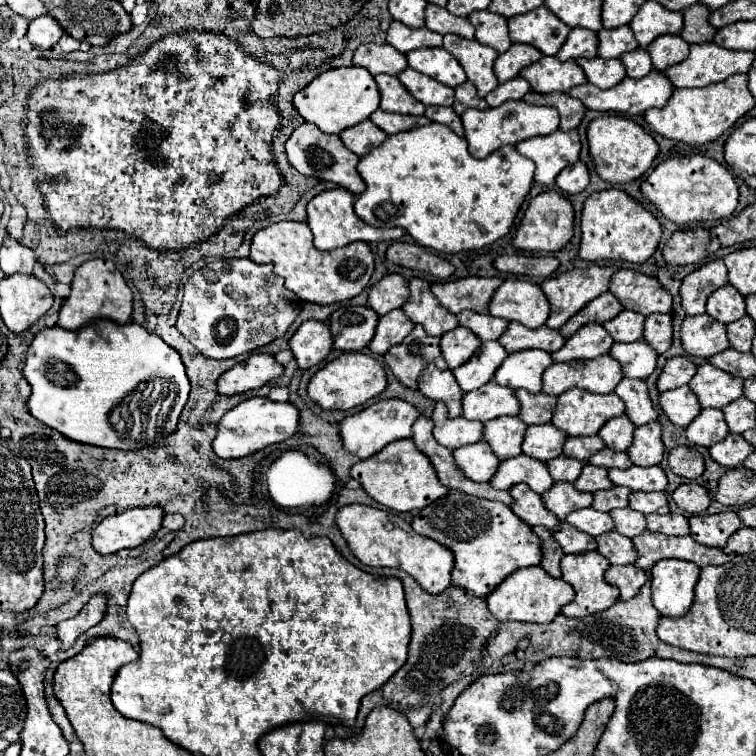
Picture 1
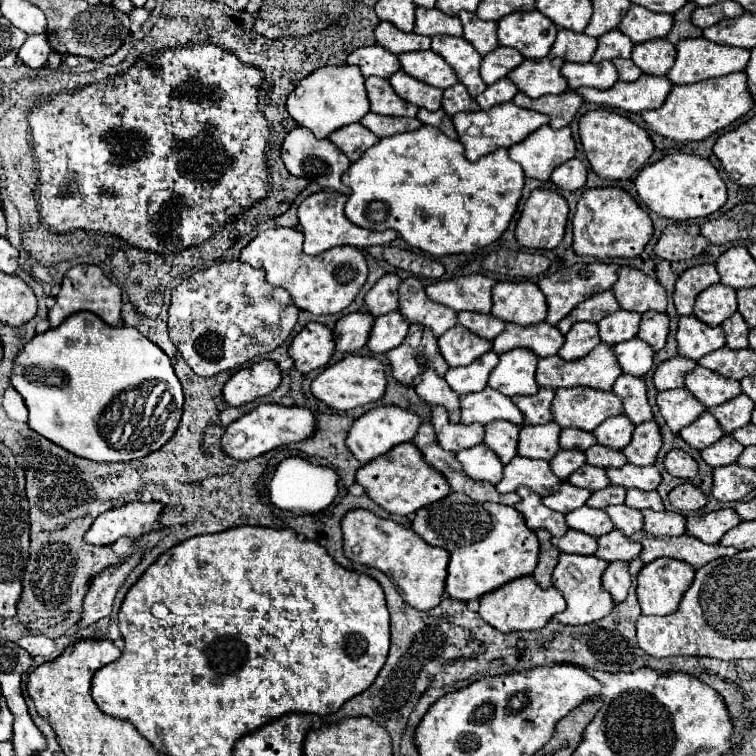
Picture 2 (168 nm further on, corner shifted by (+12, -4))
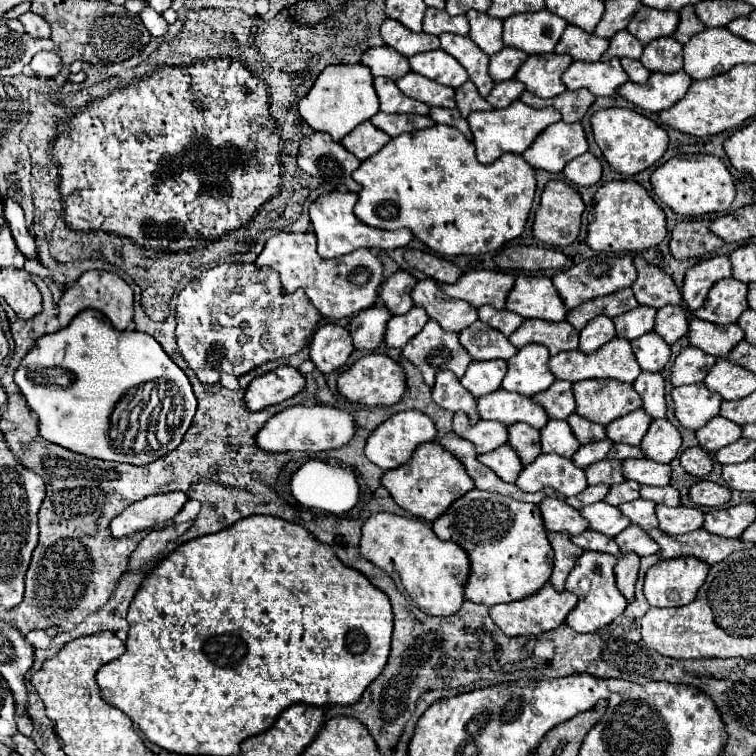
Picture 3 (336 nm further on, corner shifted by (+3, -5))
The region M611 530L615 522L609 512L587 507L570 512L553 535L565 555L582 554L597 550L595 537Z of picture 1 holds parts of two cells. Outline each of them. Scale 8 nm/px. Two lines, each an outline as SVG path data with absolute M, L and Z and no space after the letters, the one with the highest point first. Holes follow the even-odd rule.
M591 507L570 512L566 516L565 522L593 537L598 537L600 534L615 530L615 522L609 512L598 511Z
M561 521L561 527L553 533L554 539L560 544L564 554L582 554L597 550L595 537L571 526L568 522Z

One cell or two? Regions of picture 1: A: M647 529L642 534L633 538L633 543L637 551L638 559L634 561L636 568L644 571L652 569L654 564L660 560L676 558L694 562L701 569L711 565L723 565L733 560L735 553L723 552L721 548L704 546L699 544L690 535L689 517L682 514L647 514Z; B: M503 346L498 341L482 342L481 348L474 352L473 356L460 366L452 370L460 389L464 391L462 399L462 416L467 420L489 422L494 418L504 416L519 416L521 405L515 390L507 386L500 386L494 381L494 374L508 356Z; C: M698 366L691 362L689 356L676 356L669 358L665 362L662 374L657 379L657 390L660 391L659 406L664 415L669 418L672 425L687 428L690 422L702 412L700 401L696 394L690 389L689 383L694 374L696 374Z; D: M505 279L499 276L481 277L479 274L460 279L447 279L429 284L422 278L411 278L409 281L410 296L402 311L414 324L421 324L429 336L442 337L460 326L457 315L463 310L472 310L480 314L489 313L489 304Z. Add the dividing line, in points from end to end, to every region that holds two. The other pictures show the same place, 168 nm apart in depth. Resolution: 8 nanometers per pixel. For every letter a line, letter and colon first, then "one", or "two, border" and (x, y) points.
A: two, border (646, 529), (660, 531), (667, 535), (689, 535)
B: two, border (493, 379), (478, 387), (464, 393)
C: two, border (688, 385), (679, 385), (660, 392)
D: two, border (431, 284), (430, 289), (433, 295), (445, 307), (457, 314)

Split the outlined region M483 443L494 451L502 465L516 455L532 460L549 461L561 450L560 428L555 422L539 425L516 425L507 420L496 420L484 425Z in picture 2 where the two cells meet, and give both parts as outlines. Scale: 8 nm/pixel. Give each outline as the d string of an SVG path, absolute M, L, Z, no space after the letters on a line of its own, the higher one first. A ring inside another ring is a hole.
M496 420L484 425L483 443L494 451L502 465L508 464L517 455L517 445L521 425L507 420Z
M552 421L539 425L521 425L517 455L532 460L552 460L561 450L559 437L562 429Z

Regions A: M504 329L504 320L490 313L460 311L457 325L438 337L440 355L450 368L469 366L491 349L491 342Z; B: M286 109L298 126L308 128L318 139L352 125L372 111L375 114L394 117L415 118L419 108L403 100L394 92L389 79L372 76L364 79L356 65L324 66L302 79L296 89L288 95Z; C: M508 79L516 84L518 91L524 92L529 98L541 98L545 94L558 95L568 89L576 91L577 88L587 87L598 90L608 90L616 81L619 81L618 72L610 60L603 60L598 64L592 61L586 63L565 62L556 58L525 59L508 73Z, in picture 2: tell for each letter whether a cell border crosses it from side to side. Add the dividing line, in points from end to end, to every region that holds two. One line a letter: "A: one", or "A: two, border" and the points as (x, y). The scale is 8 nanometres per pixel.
A: two, border (457, 324), (460, 323), (490, 343)
B: two, border (365, 79), (364, 87), (371, 110)
C: two, border (564, 61), (560, 74), (567, 82), (569, 88)

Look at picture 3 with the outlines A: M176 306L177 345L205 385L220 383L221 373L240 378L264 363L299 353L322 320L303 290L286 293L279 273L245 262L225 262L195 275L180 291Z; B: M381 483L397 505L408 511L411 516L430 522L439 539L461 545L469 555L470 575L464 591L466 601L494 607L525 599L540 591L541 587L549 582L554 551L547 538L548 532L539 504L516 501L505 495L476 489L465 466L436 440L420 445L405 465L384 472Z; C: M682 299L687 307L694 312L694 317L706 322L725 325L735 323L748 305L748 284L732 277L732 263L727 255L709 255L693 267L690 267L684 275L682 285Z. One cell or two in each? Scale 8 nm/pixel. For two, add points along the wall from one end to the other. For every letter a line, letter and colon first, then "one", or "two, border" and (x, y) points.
A: one
B: two, border (475, 488), (459, 496), (431, 523)
C: two, border (731, 277), (728, 276), (719, 280), (708, 291), (703, 302), (694, 312)

